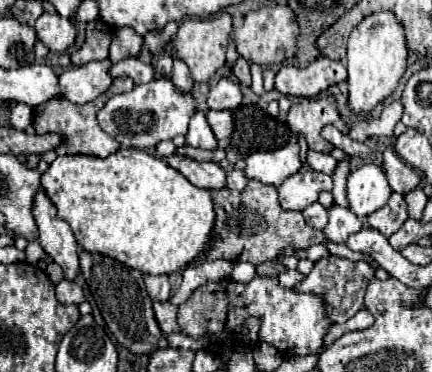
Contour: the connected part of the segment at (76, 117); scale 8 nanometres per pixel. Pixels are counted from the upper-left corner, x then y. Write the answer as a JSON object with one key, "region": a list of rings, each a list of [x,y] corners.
{"region":[[[114,79],[110,89],[106,93],[102,93],[98,99],[90,101],[90,103],[84,103],[84,105],[76,105],[76,103],[70,103],[66,97],[54,97],[42,105],[38,105],[34,109],[34,125],[36,125],[36,133],[42,135],[42,133],[62,133],[66,135],[66,143],[60,145],[56,149],[56,153],[62,157],[62,155],[90,155],[90,157],[108,157],[110,153],[118,151],[118,143],[112,141],[110,135],[106,135],[100,127],[98,127],[98,121],[96,121],[96,113],[104,107],[104,103],[116,95],[116,93],[124,93],[124,91],[130,91],[132,89],[132,79]]]}

